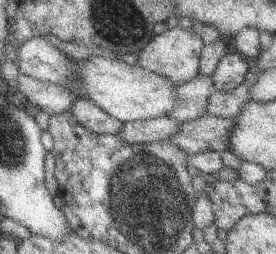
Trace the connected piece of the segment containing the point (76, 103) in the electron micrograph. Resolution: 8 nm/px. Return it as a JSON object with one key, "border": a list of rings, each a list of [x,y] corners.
{"border":[[[76,97],[68,111],[84,129],[88,129],[92,133],[116,134],[120,131],[120,127],[123,124],[121,121],[104,113],[104,111],[86,98]]]}

